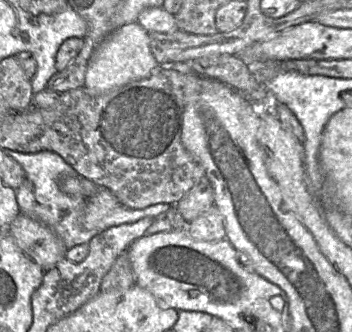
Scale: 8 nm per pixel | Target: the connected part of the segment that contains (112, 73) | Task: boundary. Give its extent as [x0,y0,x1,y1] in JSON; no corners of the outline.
[83,22,158,95]

